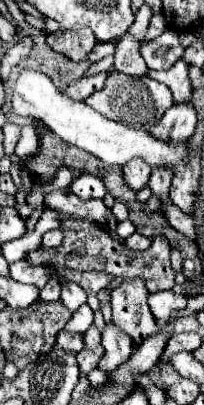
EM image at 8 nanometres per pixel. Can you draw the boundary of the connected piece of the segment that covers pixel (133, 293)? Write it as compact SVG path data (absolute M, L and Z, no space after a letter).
M135 279L129 283L121 283L111 293L113 307L113 323L119 331L131 337L135 345L141 345L143 339L155 335L159 331L155 319L151 317L147 305L147 289L143 279Z

